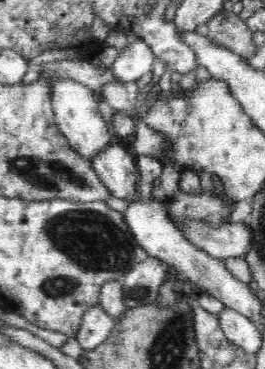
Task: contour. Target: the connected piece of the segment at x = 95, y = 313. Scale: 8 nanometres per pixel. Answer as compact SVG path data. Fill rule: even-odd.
M100 305L89 308L75 337L83 350L95 349L109 337L115 320Z

